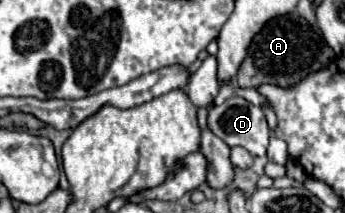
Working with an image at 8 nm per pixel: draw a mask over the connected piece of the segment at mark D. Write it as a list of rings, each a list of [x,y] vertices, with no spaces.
[[[237,95],[209,109],[209,129],[229,147],[241,145],[255,157],[265,155],[271,135],[263,109]]]

